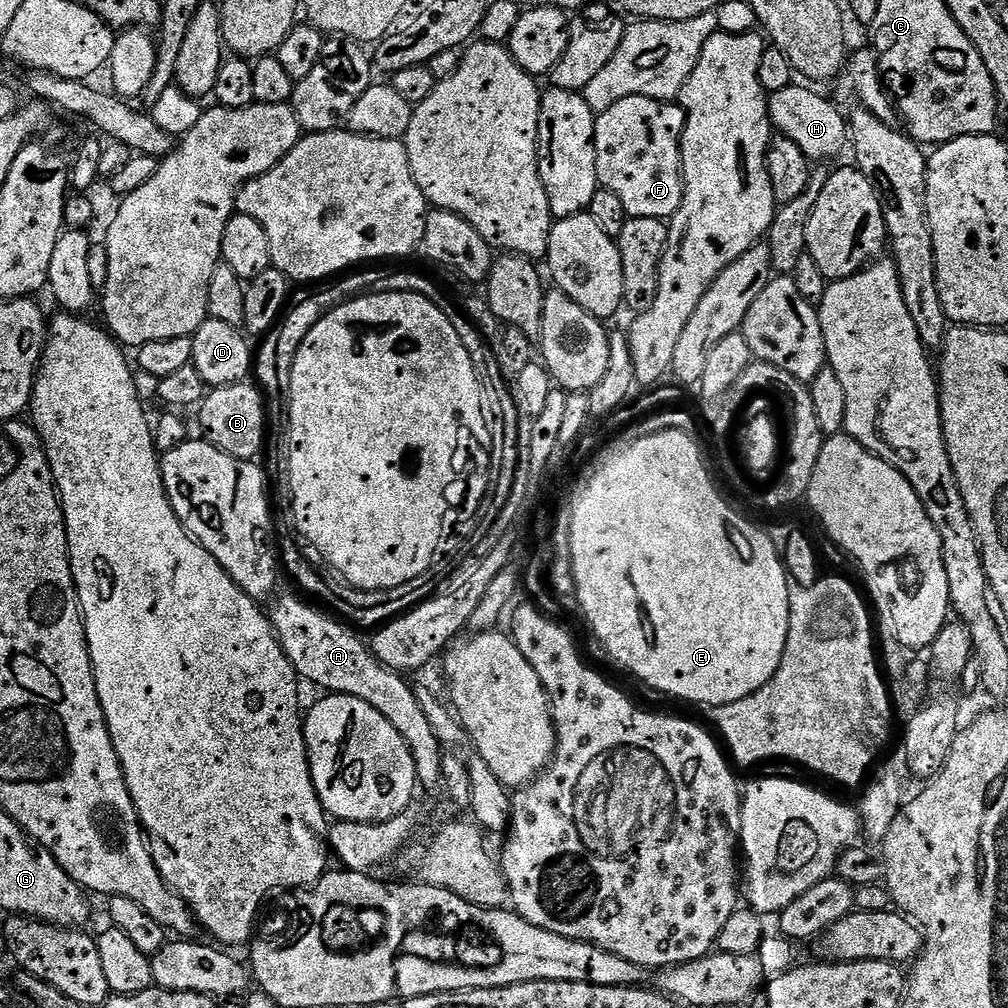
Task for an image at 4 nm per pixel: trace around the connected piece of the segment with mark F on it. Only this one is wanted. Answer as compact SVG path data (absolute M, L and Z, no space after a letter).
M632 96L622 98L597 115L592 143L596 151L596 182L599 187L610 190L610 194L618 194L629 217L658 218L668 222L682 206L684 175L680 169L680 139L684 133L684 114L679 103Z

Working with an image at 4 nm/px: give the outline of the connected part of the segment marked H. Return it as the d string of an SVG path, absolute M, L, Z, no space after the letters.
M793 86L786 90L778 90L771 93L768 97L768 117L772 120L772 127L777 133L786 138L790 138L790 142L796 143L802 149L802 154L808 156L812 162L828 162L824 160L832 160L840 151L847 149L850 144L850 129L845 113L840 113L830 101L824 96L819 96L816 92L811 92L808 88L799 88Z

